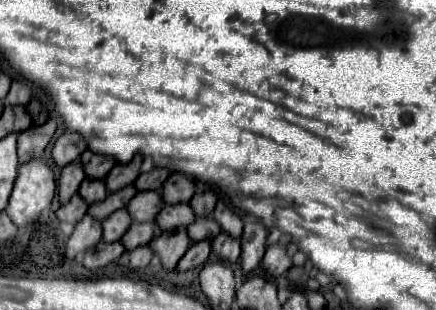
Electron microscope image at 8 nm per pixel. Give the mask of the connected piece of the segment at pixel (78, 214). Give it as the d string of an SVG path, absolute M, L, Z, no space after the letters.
M73 195L73 199L57 211L57 217L59 217L59 221L67 221L67 223L75 225L77 221L81 221L85 217L85 213L87 213L87 203L79 195Z

